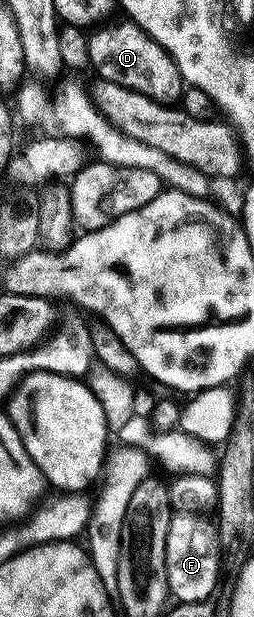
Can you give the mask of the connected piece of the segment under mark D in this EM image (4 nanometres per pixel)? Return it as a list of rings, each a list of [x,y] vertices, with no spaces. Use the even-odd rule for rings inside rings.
[[[122,21],[116,26],[103,24],[90,31],[90,69],[96,70],[102,81],[121,84],[125,89],[141,92],[155,102],[178,103],[184,95],[185,83],[177,64],[169,56],[169,52],[161,48],[161,44],[157,44],[157,40],[150,38],[135,22]]]

